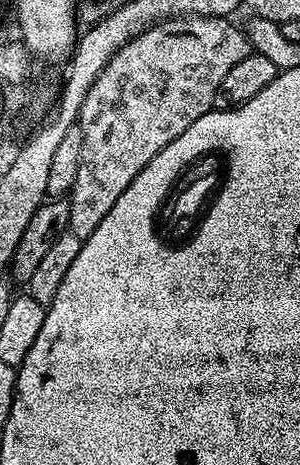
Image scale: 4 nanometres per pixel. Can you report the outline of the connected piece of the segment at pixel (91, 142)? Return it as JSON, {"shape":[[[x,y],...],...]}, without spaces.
{"shape":[[[183,16],[161,21],[121,46],[117,54],[101,70],[85,102],[81,102],[78,126],[81,130],[81,167],[77,170],[77,182],[73,182],[69,193],[69,230],[78,240],[87,240],[101,218],[113,210],[113,202],[125,194],[125,186],[177,138],[184,130],[189,130],[197,118],[215,108],[215,95],[225,79],[225,74],[241,62],[241,58],[251,55],[253,49],[247,41],[247,33],[232,21],[221,17]]]}

